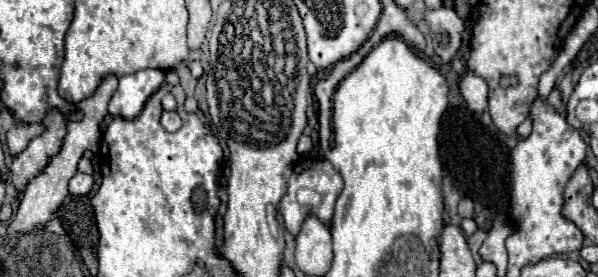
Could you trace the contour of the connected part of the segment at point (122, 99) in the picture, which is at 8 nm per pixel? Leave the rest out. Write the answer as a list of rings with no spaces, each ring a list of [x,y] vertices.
[[[140,70],[130,76],[122,76],[118,90],[114,92],[108,112],[112,116],[122,118],[136,118],[146,100],[164,84],[166,72],[164,70]]]

